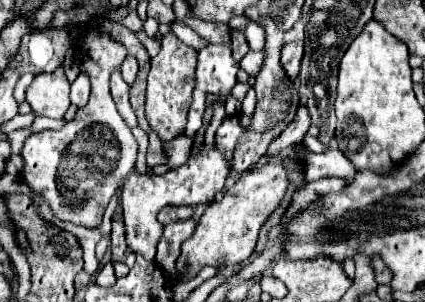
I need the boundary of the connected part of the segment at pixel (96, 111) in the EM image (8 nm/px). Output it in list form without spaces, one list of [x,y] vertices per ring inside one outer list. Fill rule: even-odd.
[[[90,29],[78,41],[78,49],[80,73],[88,73],[92,85],[90,101],[86,107],[78,109],[74,119],[62,129],[46,129],[26,141],[22,149],[22,157],[26,161],[22,177],[36,195],[34,205],[44,199],[58,219],[96,229],[102,223],[102,215],[112,195],[134,169],[138,143],[130,127],[118,115],[108,85],[112,71],[122,65],[128,51],[110,33],[98,29]]]

